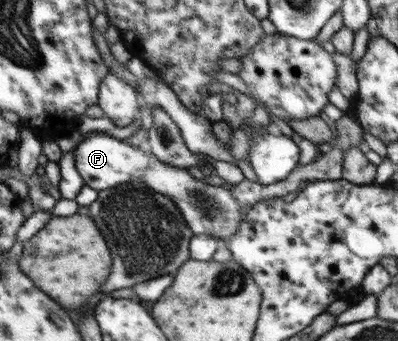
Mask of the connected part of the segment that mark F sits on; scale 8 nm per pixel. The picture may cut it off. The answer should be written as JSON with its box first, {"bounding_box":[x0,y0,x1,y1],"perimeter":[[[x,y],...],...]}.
{"bounding_box":[74,134,247,240],"perimeter":[[[97,134],[83,138],[74,148],[75,165],[84,184],[95,190],[107,190],[119,184],[143,184],[152,192],[159,192],[165,199],[171,200],[183,220],[191,228],[193,235],[213,236],[219,240],[230,239],[237,228],[245,220],[247,209],[233,196],[232,192],[223,185],[209,184],[191,175],[187,169],[177,168],[159,160],[152,152],[141,147],[135,147],[105,134]]]}

